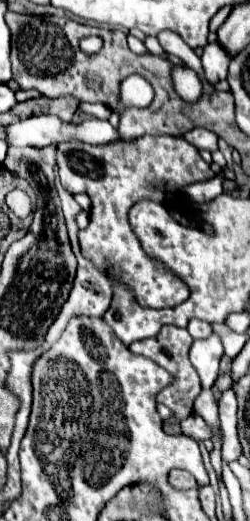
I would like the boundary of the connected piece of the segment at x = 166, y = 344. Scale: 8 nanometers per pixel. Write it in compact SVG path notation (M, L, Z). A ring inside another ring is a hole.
M166 325L162 327L162 331L150 339L142 339L142 341L134 341L128 349L136 355L142 355L142 357L148 357L152 359L154 363L162 365L170 375L172 375L172 383L170 387L162 389L158 395L156 395L156 401L158 403L164 403L166 407L170 407L172 411L172 423L180 423L184 421L186 417L192 415L192 405L194 405L194 399L200 395L200 379L198 379L198 373L194 371L190 359L188 359L188 349L192 345L192 337L188 335L186 329L180 329L180 327L174 327L174 325Z

